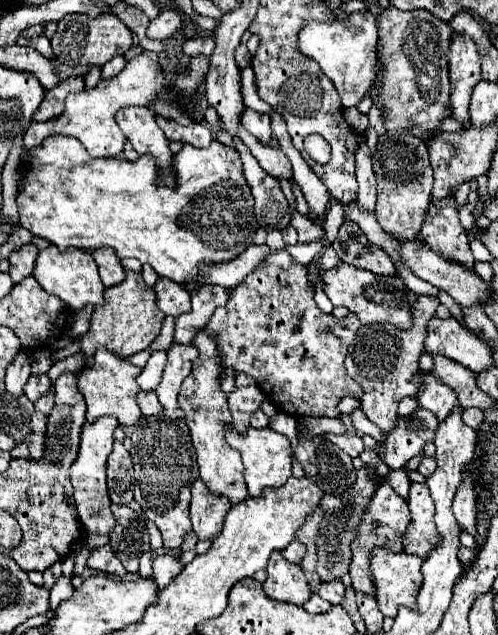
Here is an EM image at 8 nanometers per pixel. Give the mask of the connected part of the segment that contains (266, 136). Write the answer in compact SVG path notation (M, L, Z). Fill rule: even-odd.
M244 109L242 113L242 125L260 141L270 143L272 129L270 129L270 115L268 113L258 113L254 109Z

